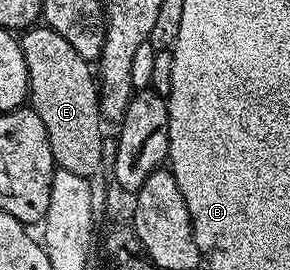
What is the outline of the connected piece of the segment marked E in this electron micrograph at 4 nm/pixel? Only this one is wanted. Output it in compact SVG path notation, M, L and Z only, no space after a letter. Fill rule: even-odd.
M45 25L21 32L20 46L22 61L28 65L28 103L40 121L44 121L55 164L68 173L94 177L102 167L104 120L98 110L98 83L91 64L60 33Z

